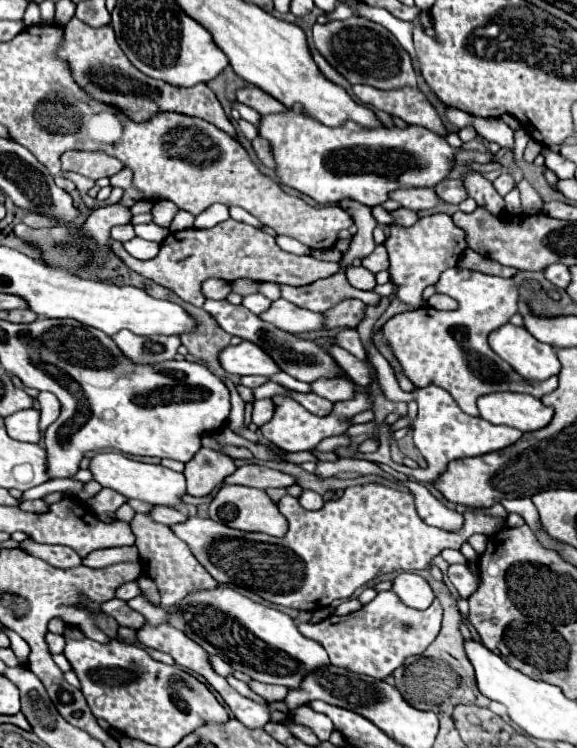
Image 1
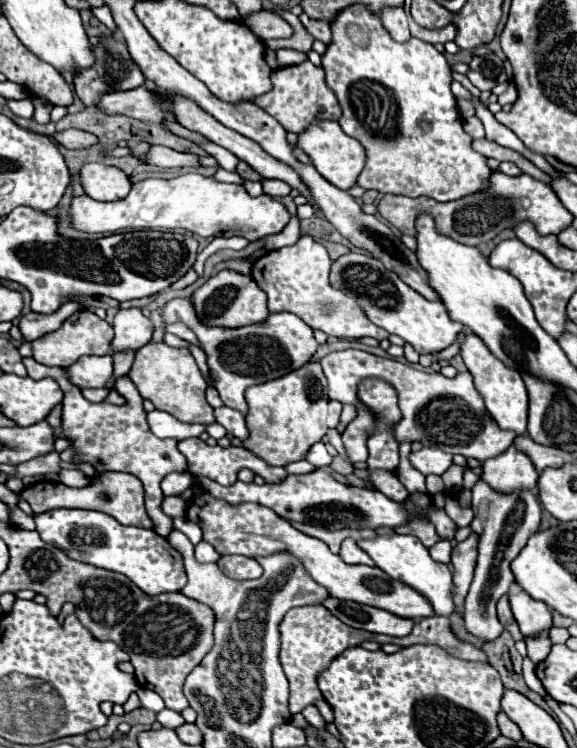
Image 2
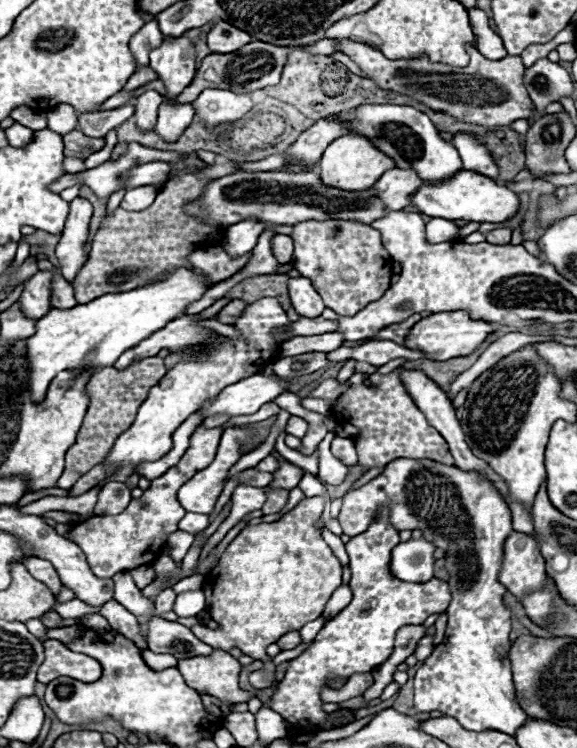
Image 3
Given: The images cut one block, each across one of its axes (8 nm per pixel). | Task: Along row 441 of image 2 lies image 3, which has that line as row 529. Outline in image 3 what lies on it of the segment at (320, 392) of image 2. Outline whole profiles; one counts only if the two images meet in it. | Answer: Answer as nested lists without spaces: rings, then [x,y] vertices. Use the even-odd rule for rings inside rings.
[[[321,496],[304,498],[280,520],[244,528],[228,544],[218,566],[204,576],[206,604],[220,628],[198,630],[196,636],[202,642],[226,652],[238,648],[252,658],[264,658],[268,644],[322,614],[332,592],[342,584],[342,566],[316,528],[324,500]]]

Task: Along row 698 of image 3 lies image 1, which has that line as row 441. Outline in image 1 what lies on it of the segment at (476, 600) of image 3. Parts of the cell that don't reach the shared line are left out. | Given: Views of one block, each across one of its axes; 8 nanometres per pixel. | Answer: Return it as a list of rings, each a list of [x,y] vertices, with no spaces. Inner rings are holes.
[[[428,386],[422,390],[414,390],[412,394],[404,392],[402,396],[404,396],[404,402],[410,402],[410,400],[418,402],[418,416],[412,422],[412,436],[414,436],[414,444],[418,446],[418,450],[422,452],[422,456],[428,462],[426,470],[408,470],[408,476],[412,476],[418,482],[436,480],[440,476],[440,472],[444,472],[444,468],[452,460],[504,450],[504,448],[512,446],[522,436],[522,432],[516,428],[494,426],[482,418],[464,414],[458,408],[458,404],[452,400],[452,396],[442,388]]]

